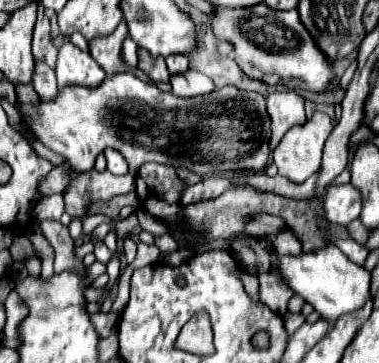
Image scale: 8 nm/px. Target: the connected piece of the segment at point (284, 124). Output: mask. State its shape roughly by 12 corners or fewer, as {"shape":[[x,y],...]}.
{"shape":[[272,93],[270,151],[294,125],[304,125],[304,99]]}

